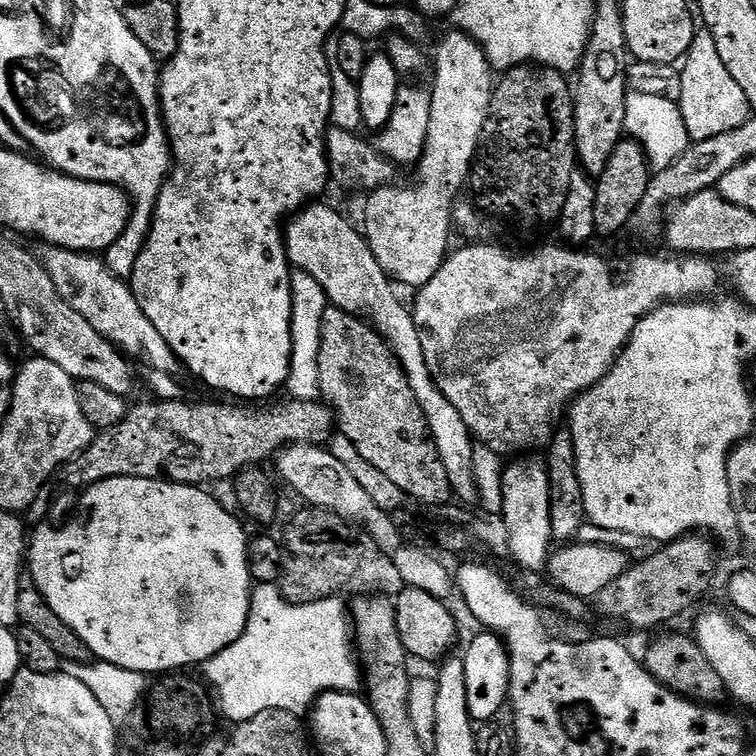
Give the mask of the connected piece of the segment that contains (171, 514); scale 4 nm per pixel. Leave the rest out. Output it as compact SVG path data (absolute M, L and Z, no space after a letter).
M115 476L90 485L83 489L79 496L80 505L77 506L76 513L69 518L68 524L55 528L52 522L45 522L31 533L26 560L30 565L30 575L36 589L44 595L50 610L54 610L54 614L58 614L58 618L62 618L62 622L66 622L66 626L70 626L70 630L74 630L74 634L78 634L78 638L86 642L97 661L122 666L122 670L134 670L145 674L172 674L177 670L188 670L191 664L203 666L210 658L238 642L238 638L246 630L252 605L254 581L248 569L250 536L249 533L244 533L243 526L208 493L208 490L190 484L174 484L170 480Z

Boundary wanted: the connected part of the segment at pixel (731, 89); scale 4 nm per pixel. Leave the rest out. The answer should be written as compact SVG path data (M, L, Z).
M706 30L697 31L688 55L682 61L678 103L682 122L686 122L688 138L692 142L706 142L706 138L734 130L750 119L746 94L742 94L742 86L738 86L730 70L726 70L718 46L714 46L714 38L710 38Z

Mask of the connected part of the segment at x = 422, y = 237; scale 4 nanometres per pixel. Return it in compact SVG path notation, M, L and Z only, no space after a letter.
M451 31L445 34L444 41L436 48L436 81L430 84L430 122L423 154L416 163L416 180L408 186L391 184L375 189L369 195L371 197L364 210L362 232L376 260L390 279L399 285L410 286L412 290L418 290L430 282L447 259L448 242L454 230L452 211L458 200L456 196L462 186L467 185L471 175L477 146L482 138L482 126L488 117L494 91L494 69L486 58L484 47L476 40L471 40L465 32Z

